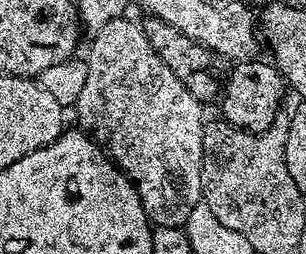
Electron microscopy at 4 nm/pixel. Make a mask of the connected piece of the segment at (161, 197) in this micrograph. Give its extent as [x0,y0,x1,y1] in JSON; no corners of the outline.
[75,17,206,226]

